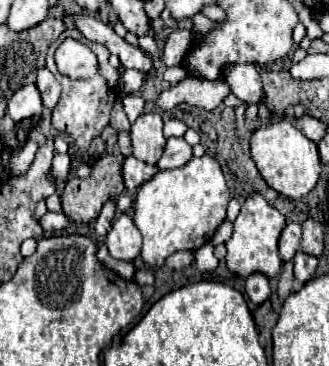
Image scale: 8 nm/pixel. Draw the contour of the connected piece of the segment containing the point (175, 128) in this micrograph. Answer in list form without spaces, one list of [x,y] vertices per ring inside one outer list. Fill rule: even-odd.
[[[171,118],[171,120],[167,120],[167,122],[165,122],[165,128],[163,128],[165,138],[173,138],[173,136],[185,136],[185,132],[187,132],[187,124],[185,124],[185,122],[175,120],[175,118]]]

